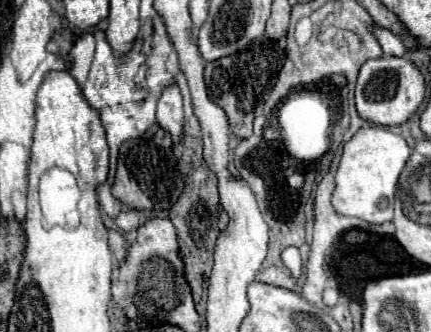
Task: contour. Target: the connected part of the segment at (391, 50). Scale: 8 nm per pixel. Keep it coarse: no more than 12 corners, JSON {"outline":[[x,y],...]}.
{"outline":[[375,30],[383,56],[405,56],[401,38],[389,30]]}

